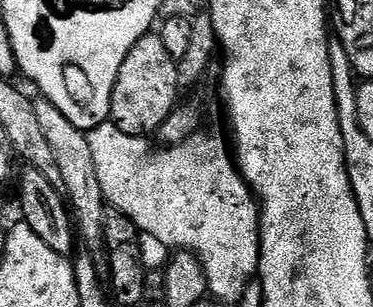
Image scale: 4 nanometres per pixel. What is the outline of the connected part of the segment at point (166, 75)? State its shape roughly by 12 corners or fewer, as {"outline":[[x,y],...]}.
{"outline":[[150,31],[119,67],[113,128],[148,138],[179,104],[177,62]]}

